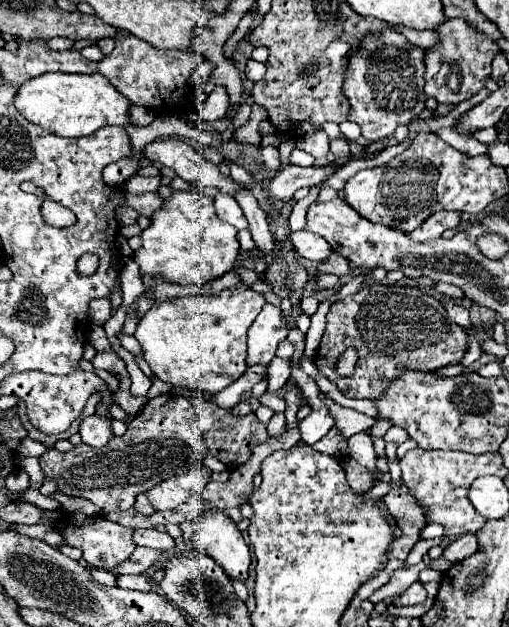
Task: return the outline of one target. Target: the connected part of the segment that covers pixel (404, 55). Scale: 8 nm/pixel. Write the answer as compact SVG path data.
M393 27L363 39L361 49L349 59L343 93L351 105L349 121L361 125L367 141L387 137L399 125L409 125L419 117L427 99L423 97L423 69L423 49L411 45Z

